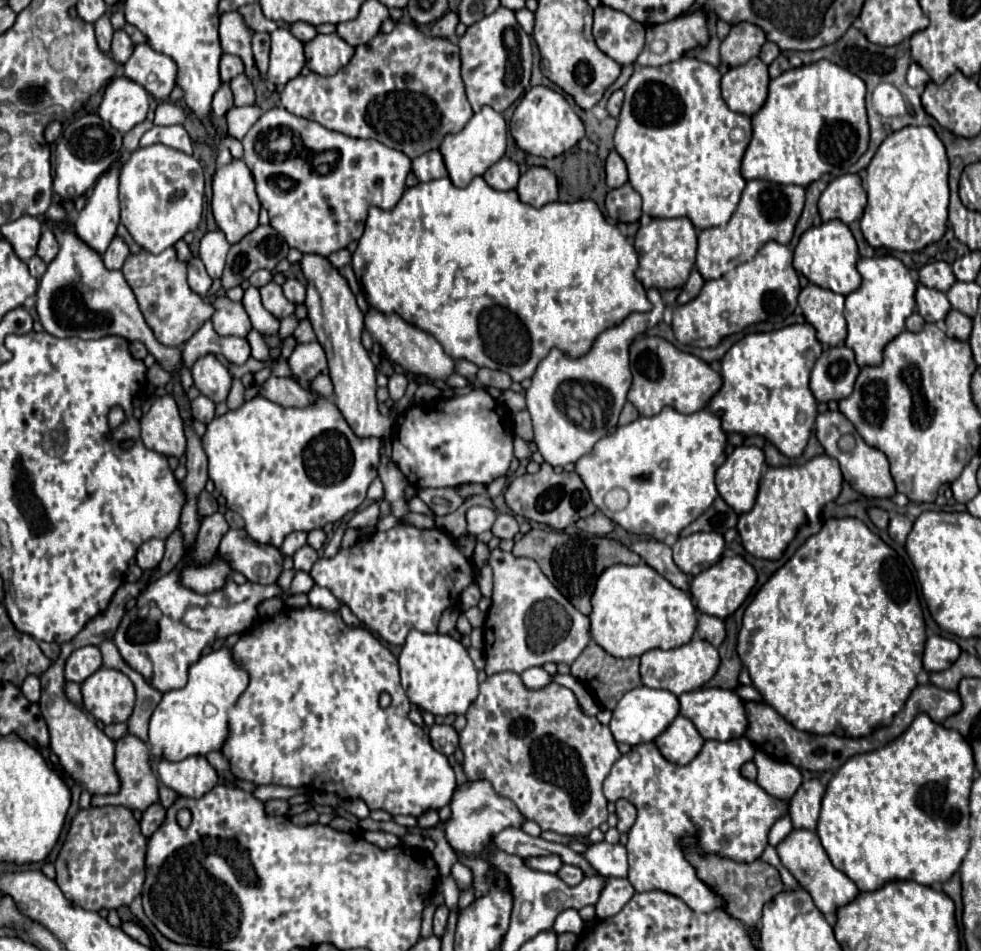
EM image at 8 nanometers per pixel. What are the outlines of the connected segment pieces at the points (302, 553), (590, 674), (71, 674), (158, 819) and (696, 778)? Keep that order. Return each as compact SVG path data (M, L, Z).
M305 544L305 546L299 548L299 550L295 552L295 556L293 556L293 560L295 560L295 568L297 568L297 570L303 570L303 572L309 572L317 558L319 558L317 550L313 550L309 544Z
M593 640L587 644L587 648L581 652L581 656L571 664L571 676L585 682L593 692L595 692L595 698L601 702L603 708L607 710L613 710L617 700L641 686L641 678L639 678L639 658L627 658L627 660L621 660L621 658L613 658L611 654L607 654L601 646L597 646Z
M83 646L75 650L67 662L65 662L65 678L69 682L81 684L85 678L89 678L95 670L103 666L101 662L101 652L97 646Z
M153 804L153 806L149 806L145 812L143 812L143 816L141 816L141 832L143 832L143 836L145 838L149 838L159 826L161 826L161 822L165 820L165 808L161 808L159 804Z
M741 736L741 738L727 740L727 742L707 740L701 752L697 754L697 758L689 762L687 766L673 766L671 762L667 762L659 754L653 742L635 746L633 752L623 754L613 764L609 776L603 782L605 798L609 802L627 798L637 808L637 822L629 830L629 842L627 842L627 852L629 852L629 876L627 878L637 892L651 892L651 890L667 892L683 900L693 912L711 912L721 906L721 898L713 894L695 876L693 866L687 860L683 860L683 850L679 846L679 840L687 834L695 834L699 836L699 844L703 852L721 854L737 862L753 862L763 854L767 846L769 828L773 826L777 818L781 818L787 812L787 802L769 796L757 782L745 780L741 776L739 772L741 764L753 760L753 756L755 756L753 744L745 736Z

